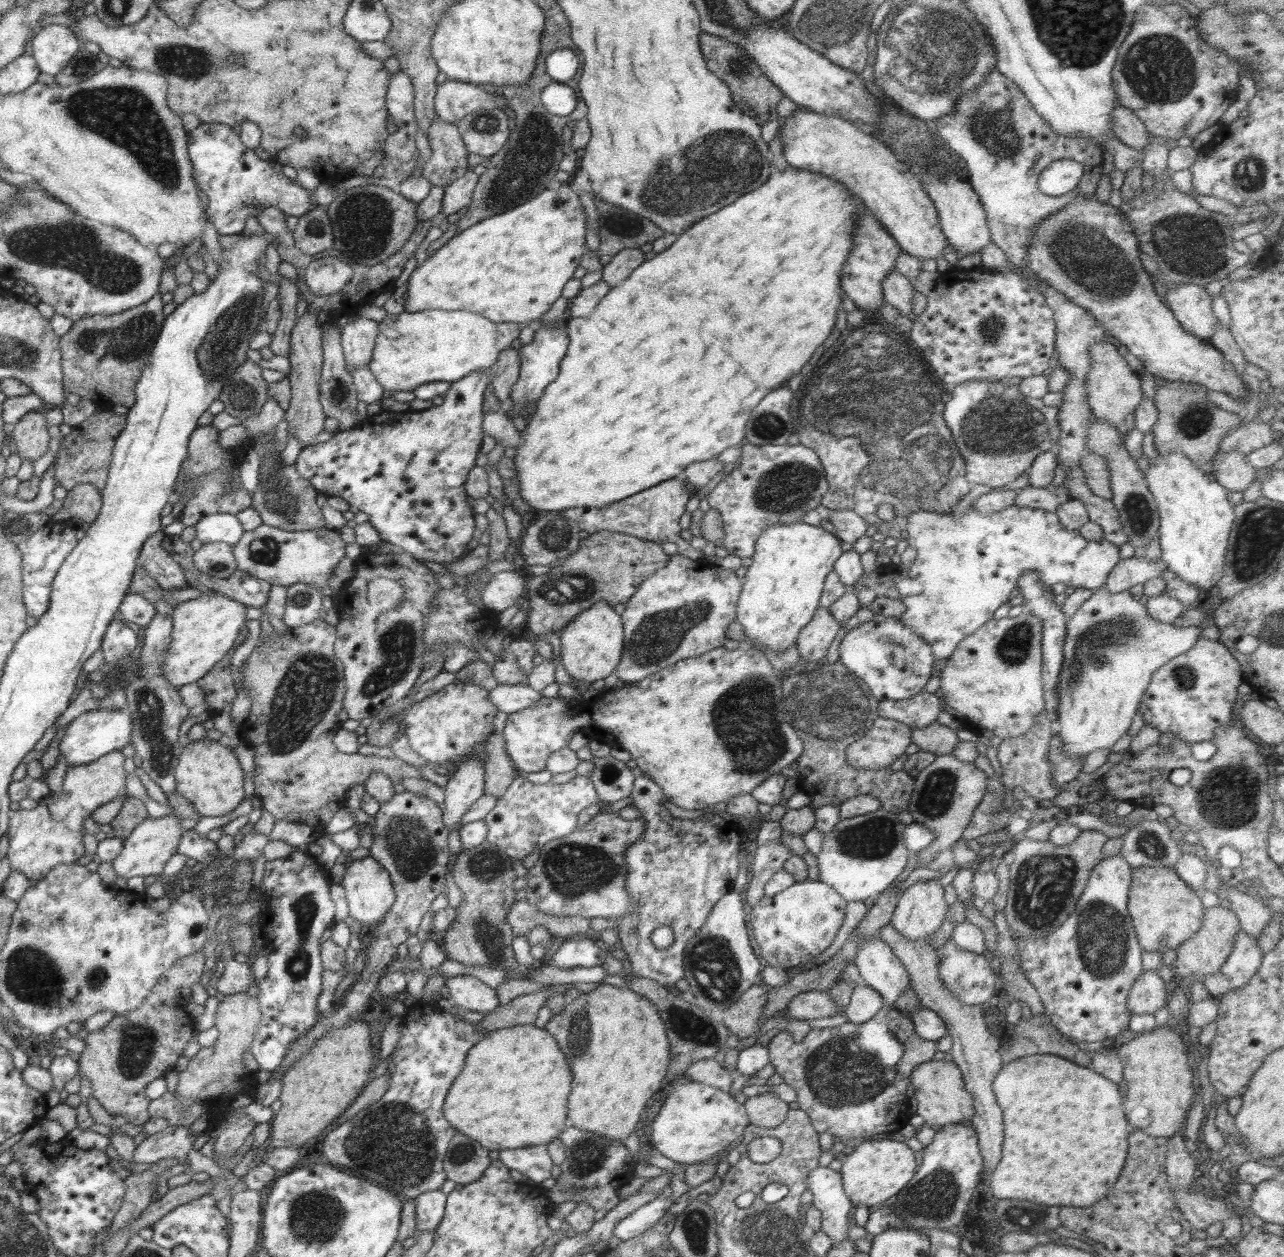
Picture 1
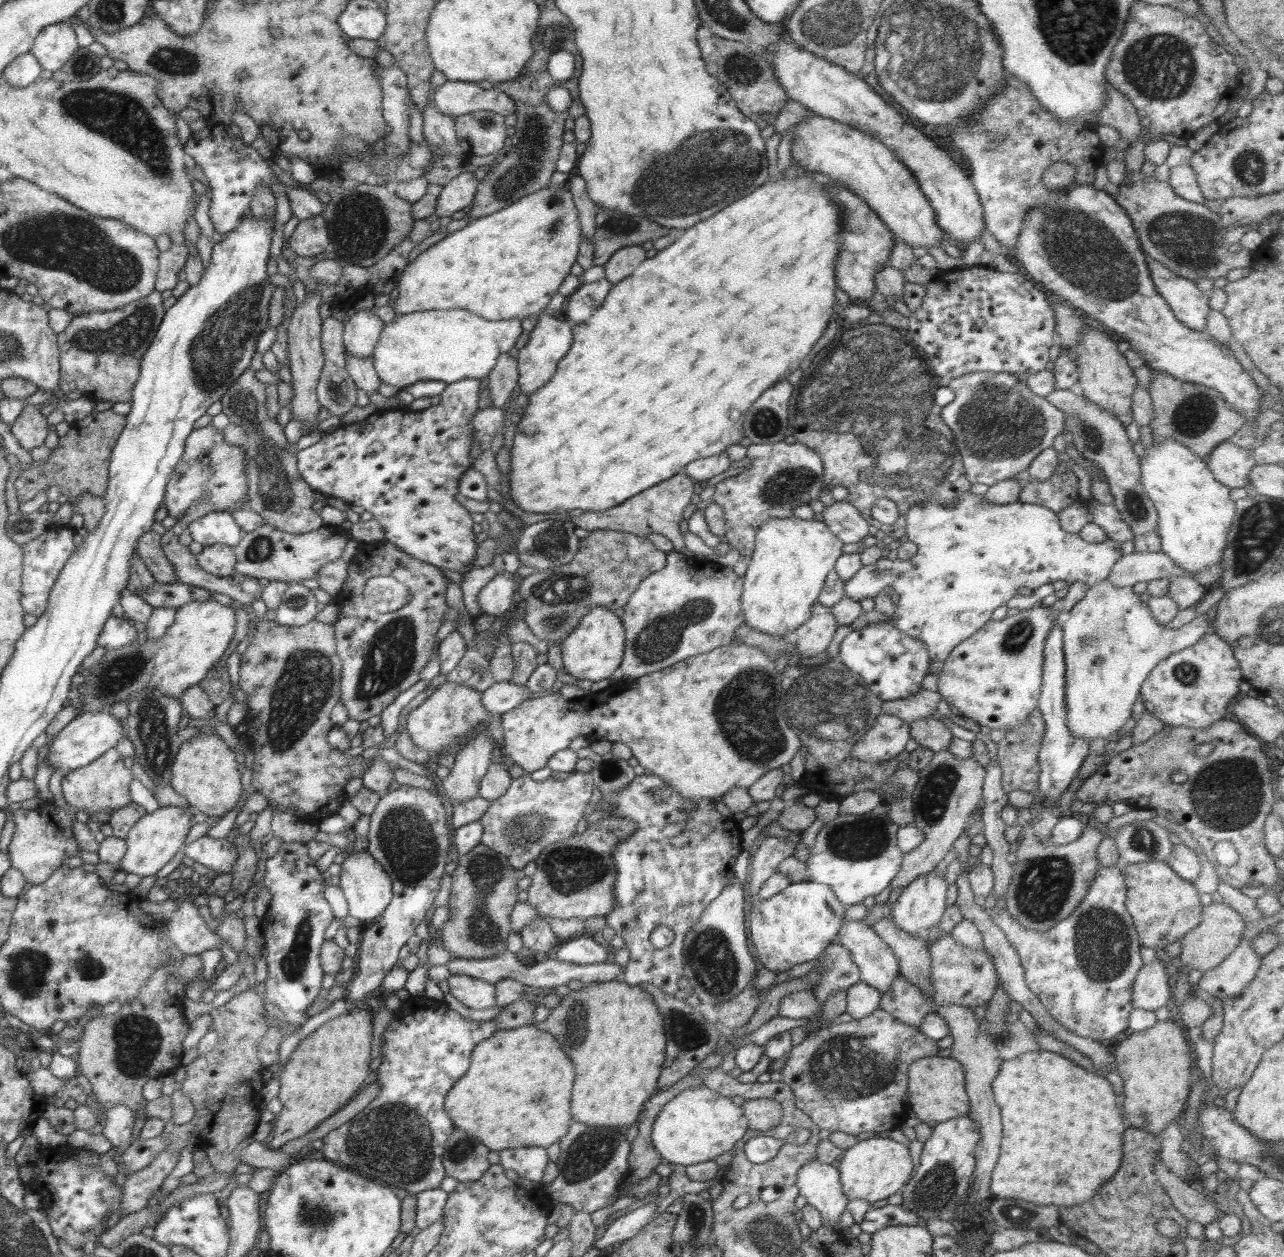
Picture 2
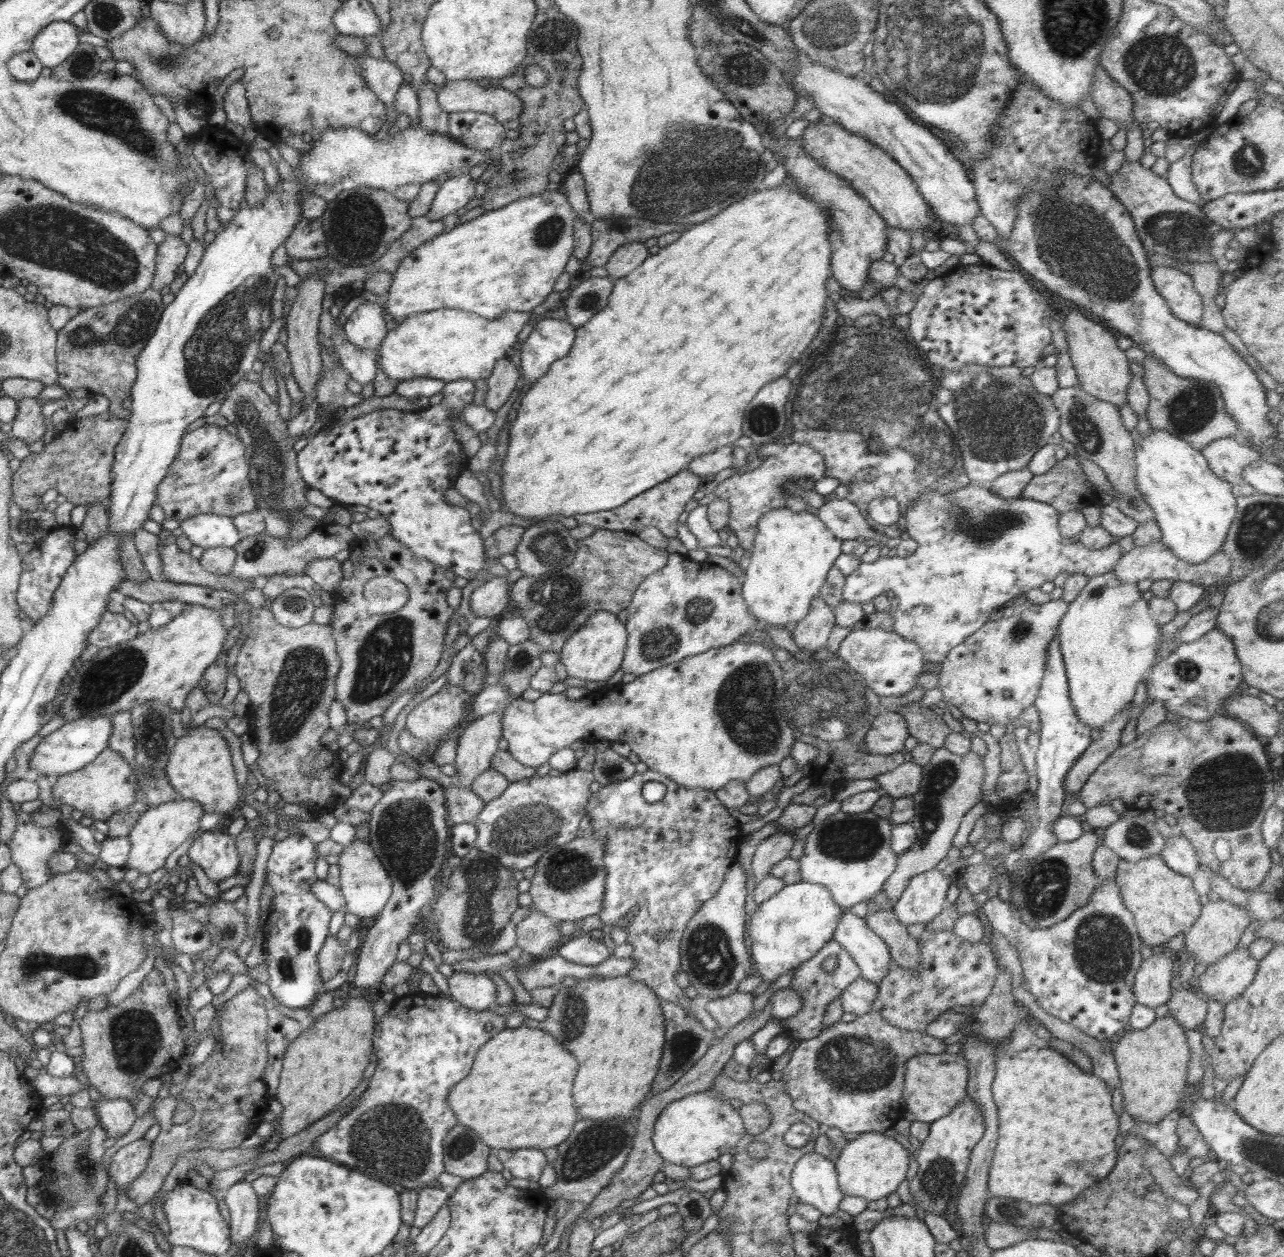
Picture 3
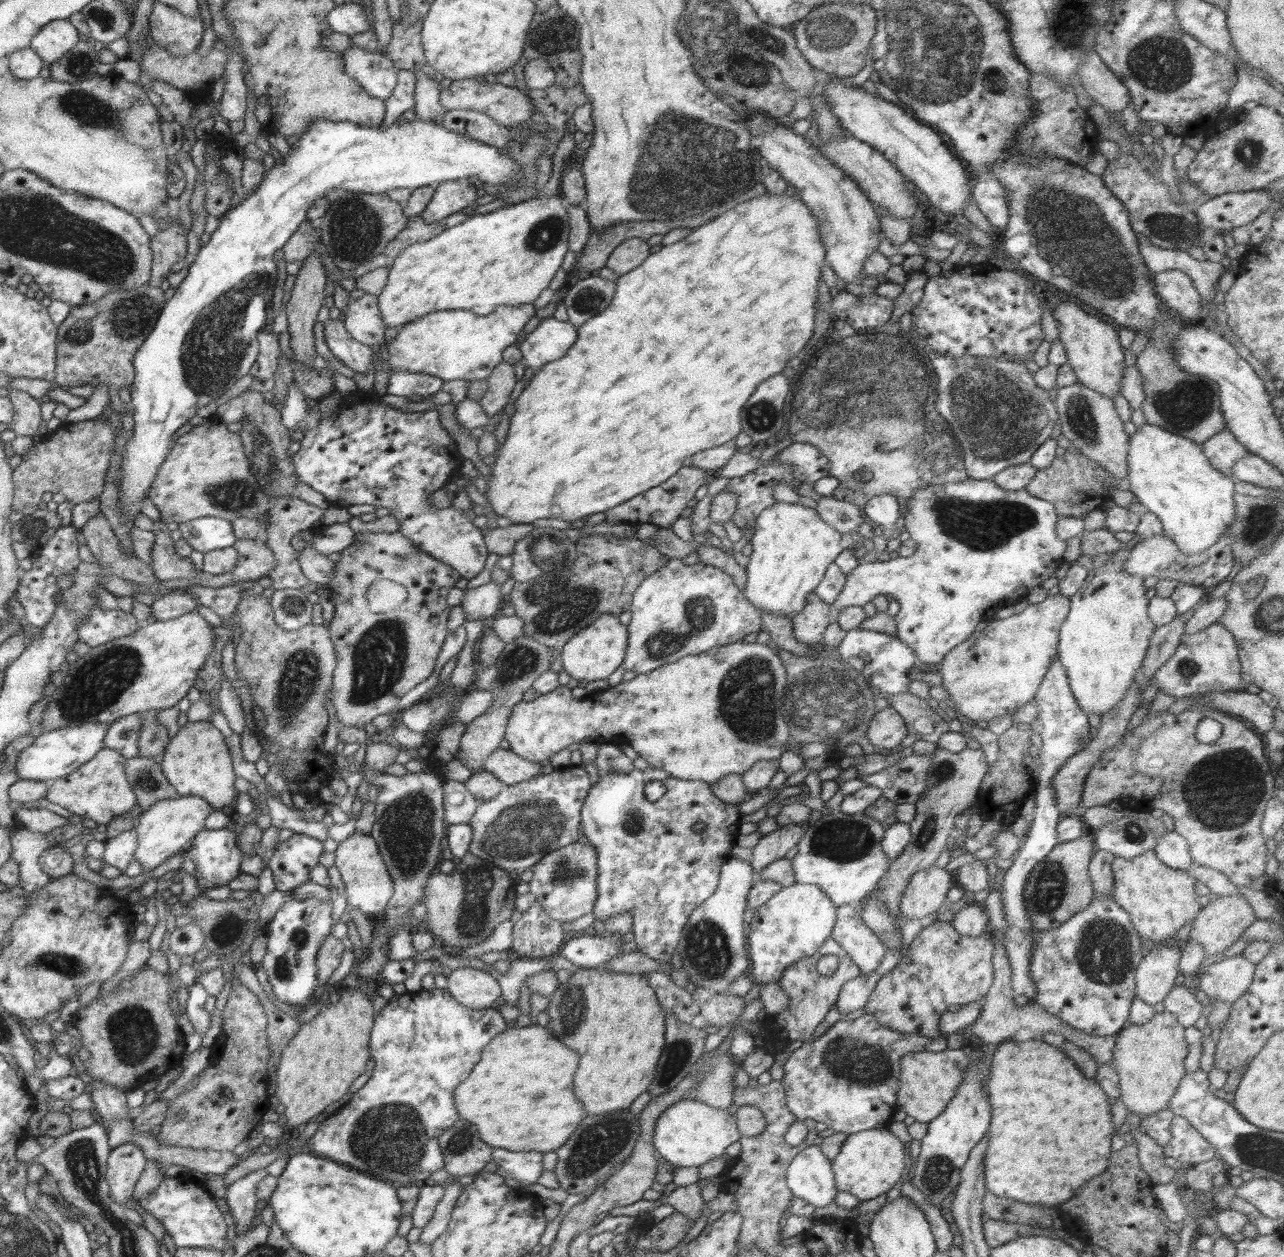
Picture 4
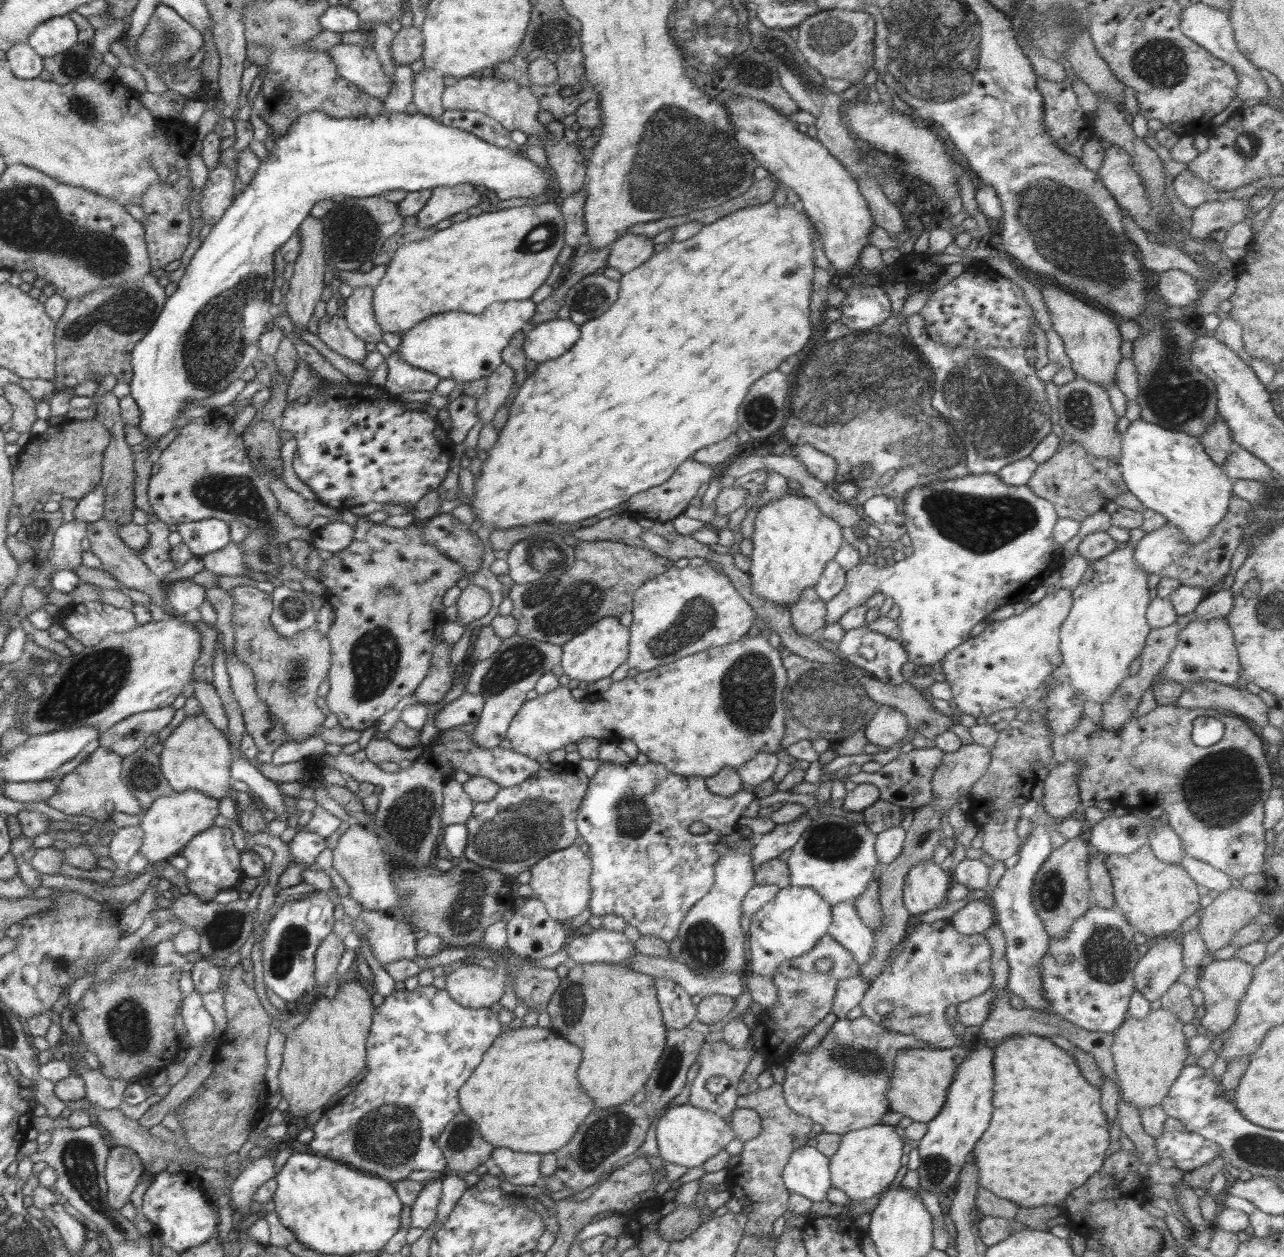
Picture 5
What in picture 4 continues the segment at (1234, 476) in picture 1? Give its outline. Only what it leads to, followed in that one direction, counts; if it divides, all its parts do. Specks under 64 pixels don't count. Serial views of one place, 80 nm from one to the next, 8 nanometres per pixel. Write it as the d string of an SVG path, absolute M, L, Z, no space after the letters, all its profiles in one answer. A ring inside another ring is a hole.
M1228 430L1218 431L1210 440L1206 440L1201 445L1202 454L1208 458L1218 472L1222 472L1224 476L1228 476L1234 482L1238 481L1234 477L1234 464L1238 464L1238 460L1242 460L1244 456L1254 456L1254 453L1246 450L1246 446L1236 441L1236 437Z

